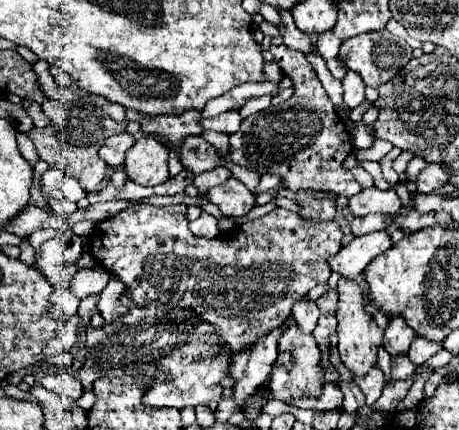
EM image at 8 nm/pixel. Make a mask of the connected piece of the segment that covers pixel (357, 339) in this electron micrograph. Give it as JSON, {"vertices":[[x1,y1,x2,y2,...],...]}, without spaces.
{"vertices":[[341,278,337,286,337,336,339,336,339,354,341,362,355,374,365,376,377,364,377,350,383,346,383,330,373,324,371,316,363,310,363,290,355,280]]}

